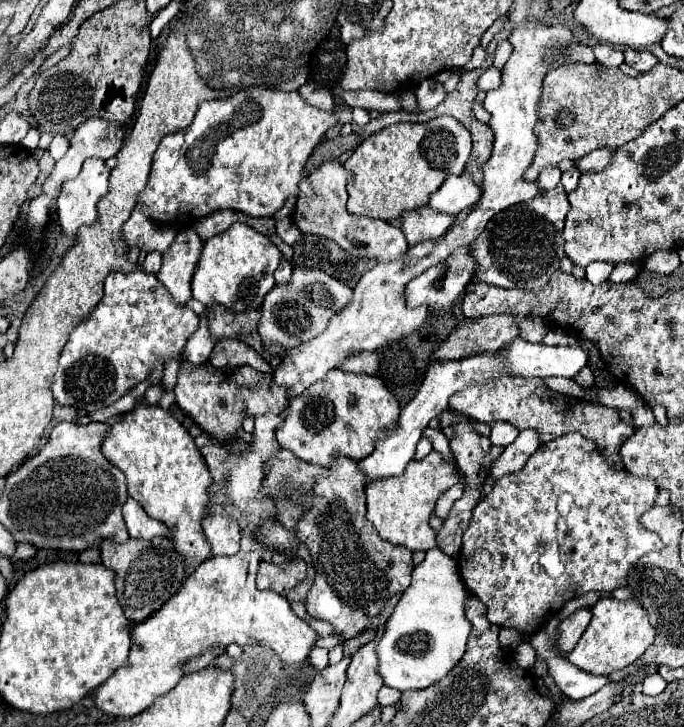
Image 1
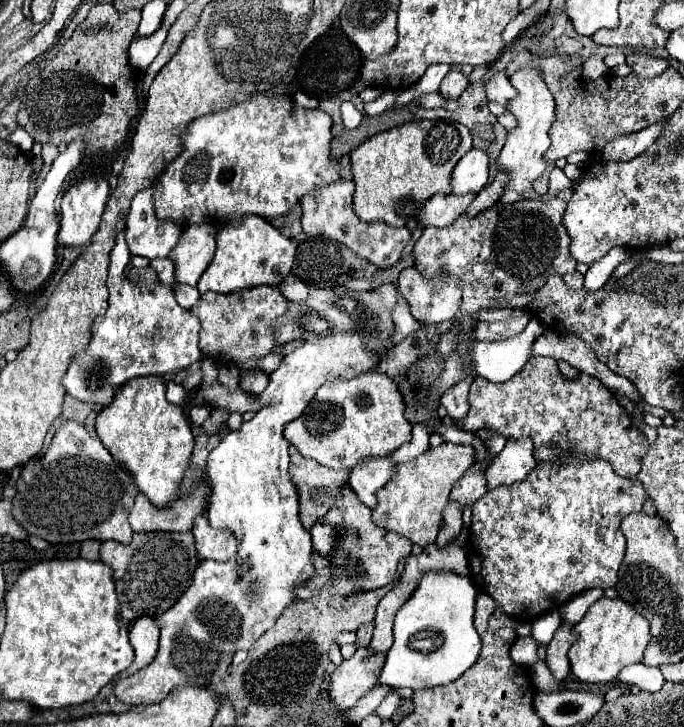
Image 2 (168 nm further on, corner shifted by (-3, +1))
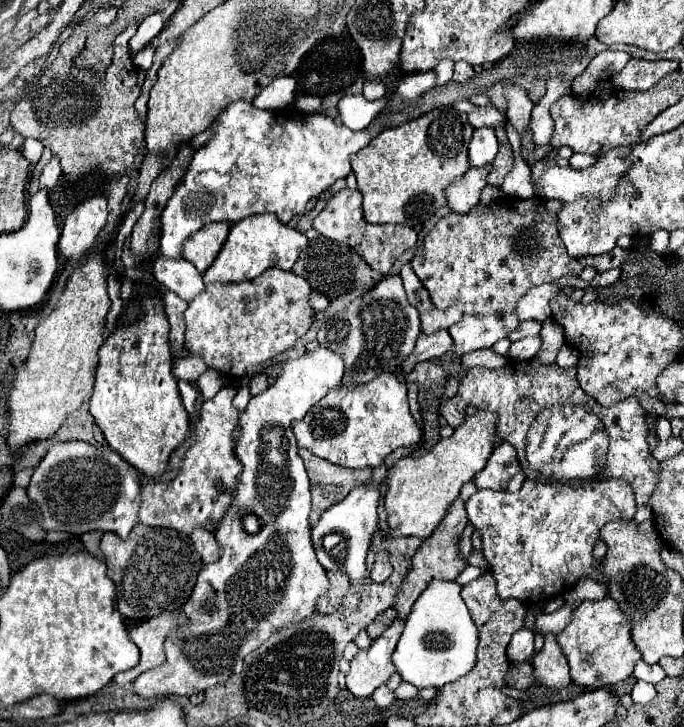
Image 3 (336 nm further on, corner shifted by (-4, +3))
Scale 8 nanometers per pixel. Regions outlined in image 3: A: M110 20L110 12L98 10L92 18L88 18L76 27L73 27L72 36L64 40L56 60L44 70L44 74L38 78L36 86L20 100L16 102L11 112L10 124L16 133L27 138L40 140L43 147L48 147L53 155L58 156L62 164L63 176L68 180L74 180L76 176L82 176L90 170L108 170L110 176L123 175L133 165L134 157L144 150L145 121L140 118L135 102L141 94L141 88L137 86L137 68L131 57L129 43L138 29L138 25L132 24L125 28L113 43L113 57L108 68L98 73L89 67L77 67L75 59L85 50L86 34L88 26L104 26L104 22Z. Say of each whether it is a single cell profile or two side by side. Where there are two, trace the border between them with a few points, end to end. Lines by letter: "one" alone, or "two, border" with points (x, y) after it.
A: one

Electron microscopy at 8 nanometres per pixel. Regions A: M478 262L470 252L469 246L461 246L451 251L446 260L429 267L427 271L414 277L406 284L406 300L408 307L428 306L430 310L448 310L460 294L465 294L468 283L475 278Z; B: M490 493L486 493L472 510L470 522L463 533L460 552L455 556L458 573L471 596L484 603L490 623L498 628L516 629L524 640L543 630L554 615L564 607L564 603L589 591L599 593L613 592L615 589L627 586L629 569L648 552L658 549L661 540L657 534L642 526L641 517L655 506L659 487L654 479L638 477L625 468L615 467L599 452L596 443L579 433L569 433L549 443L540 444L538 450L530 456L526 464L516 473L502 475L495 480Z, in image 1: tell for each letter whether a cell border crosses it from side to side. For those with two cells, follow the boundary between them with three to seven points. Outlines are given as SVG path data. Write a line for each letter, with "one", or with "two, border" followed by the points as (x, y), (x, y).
A: one
B: one

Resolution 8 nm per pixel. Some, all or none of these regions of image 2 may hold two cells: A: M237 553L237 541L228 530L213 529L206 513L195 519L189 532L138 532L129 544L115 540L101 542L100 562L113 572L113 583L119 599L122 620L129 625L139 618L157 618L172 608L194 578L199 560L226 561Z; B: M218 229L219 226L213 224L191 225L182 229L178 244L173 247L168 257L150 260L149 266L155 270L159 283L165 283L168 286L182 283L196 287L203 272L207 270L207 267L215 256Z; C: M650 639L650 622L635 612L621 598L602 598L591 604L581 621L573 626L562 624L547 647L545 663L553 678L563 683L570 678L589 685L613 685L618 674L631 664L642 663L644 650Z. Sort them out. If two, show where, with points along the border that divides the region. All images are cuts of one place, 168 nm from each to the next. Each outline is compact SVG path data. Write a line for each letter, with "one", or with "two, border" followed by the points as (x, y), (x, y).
A: two, border (192, 531), (192, 540), (199, 559)
B: two, border (167, 257), (174, 263), (176, 282)
C: two, border (572, 626), (574, 638), (567, 653), (571, 675)

